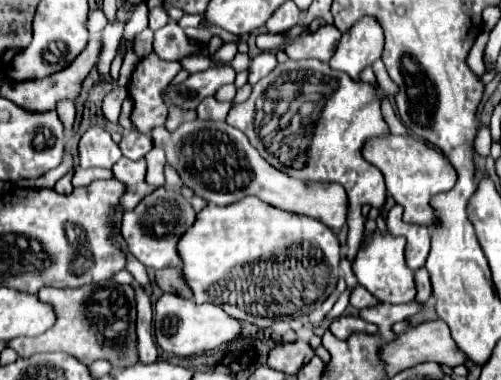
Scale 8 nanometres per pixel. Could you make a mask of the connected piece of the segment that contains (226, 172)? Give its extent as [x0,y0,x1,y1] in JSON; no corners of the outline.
[150,120,348,230]

